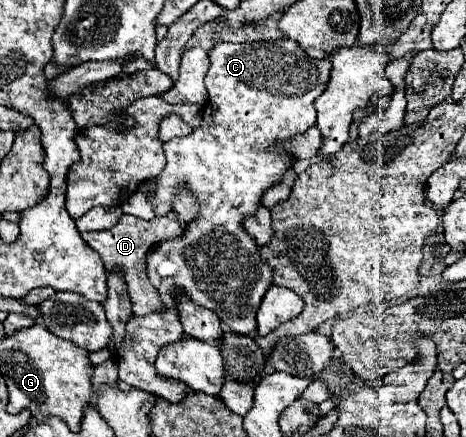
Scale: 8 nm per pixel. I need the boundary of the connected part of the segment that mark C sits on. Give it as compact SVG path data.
M276 39L276 41L258 41L258 43L216 43L216 47L210 51L210 69L206 75L206 89L212 97L208 105L204 107L204 123L194 129L190 135L182 139L170 139L163 143L166 157L164 171L153 179L151 196L152 204L156 208L159 203L174 205L174 195L180 185L186 185L190 193L198 199L198 219L190 223L190 227L184 227L182 235L178 239L166 239L164 243L154 245L148 251L146 265L148 265L148 279L158 289L164 309L156 311L146 317L130 317L126 324L126 337L122 351L118 353L118 367L120 367L120 379L142 389L148 393L156 393L170 403L178 403L186 395L186 387L182 387L182 381L170 381L166 377L160 377L154 371L154 361L162 345L182 339L184 331L178 319L178 309L172 299L172 291L176 287L184 289L198 305L216 311L216 315L224 321L226 329L250 335L256 331L256 311L258 305L266 293L266 289L272 283L272 271L266 267L266 263L260 259L256 241L244 233L242 221L246 215L252 215L258 205L262 193L278 183L282 173L292 165L292 157L278 155L272 149L268 151L268 143L272 145L278 139L292 137L296 133L304 133L308 127L316 121L316 109L314 99L326 89L326 83L330 79L332 69L332 57L324 59L312 59L308 57L294 41L290 39Z

